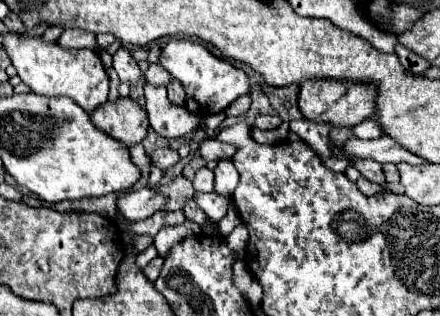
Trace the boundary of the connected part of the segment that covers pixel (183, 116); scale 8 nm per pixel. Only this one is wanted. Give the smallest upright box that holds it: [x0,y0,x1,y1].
[145,84,203,138]

